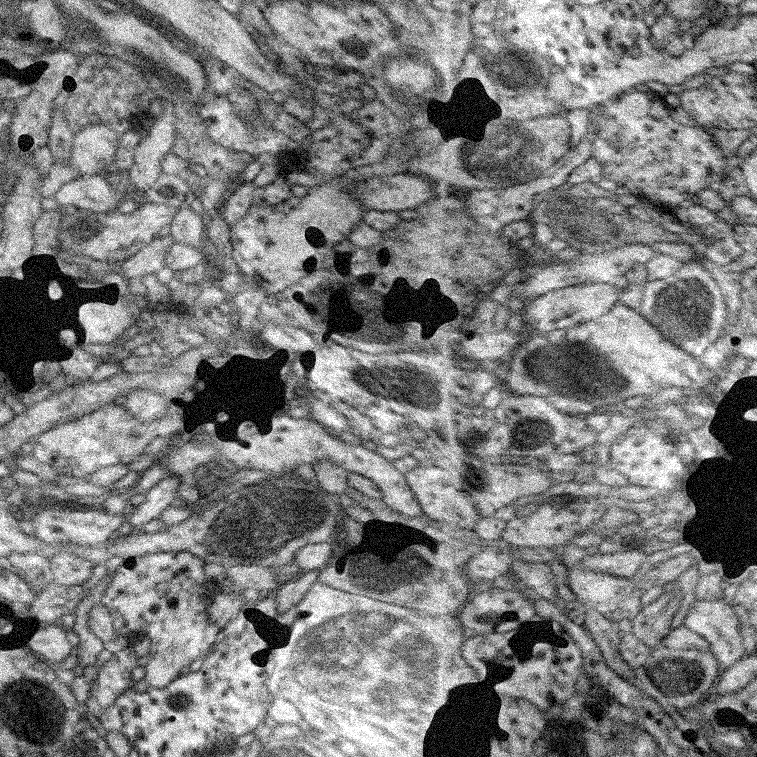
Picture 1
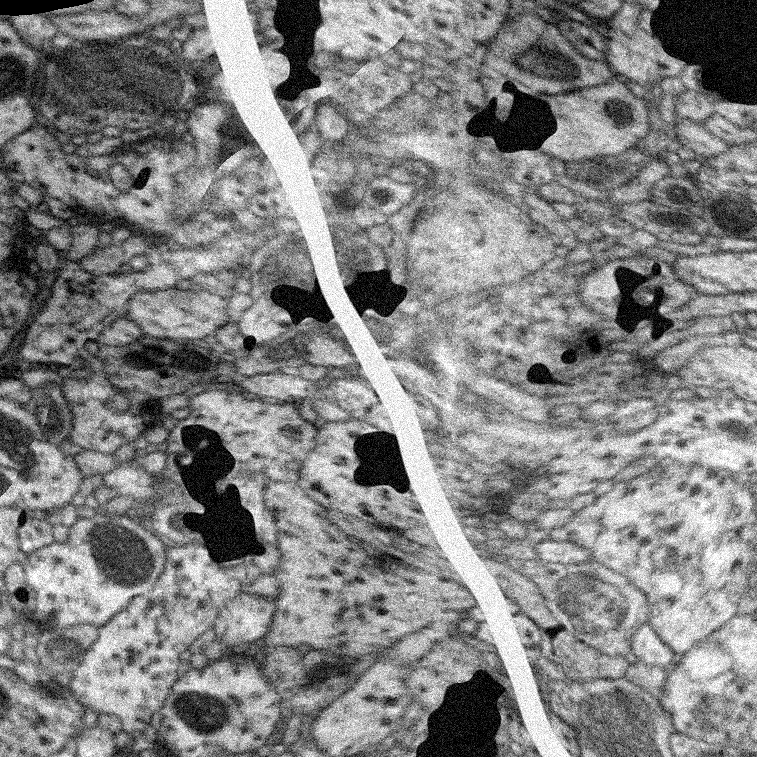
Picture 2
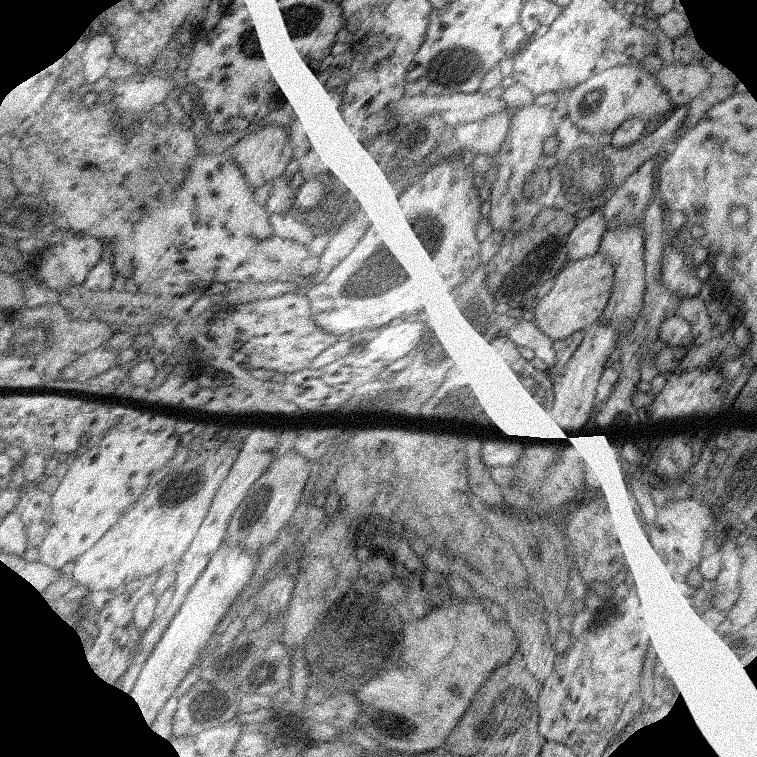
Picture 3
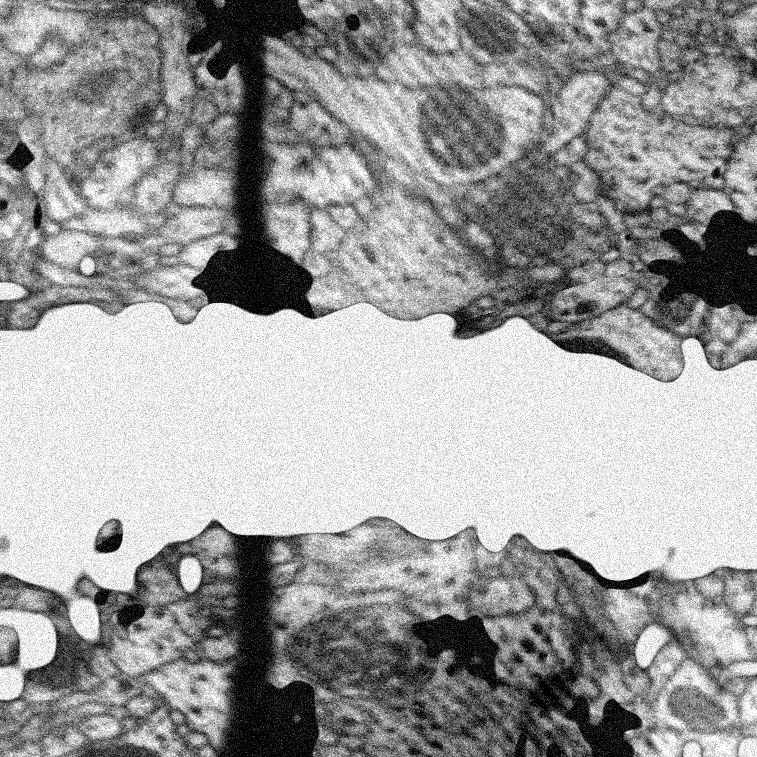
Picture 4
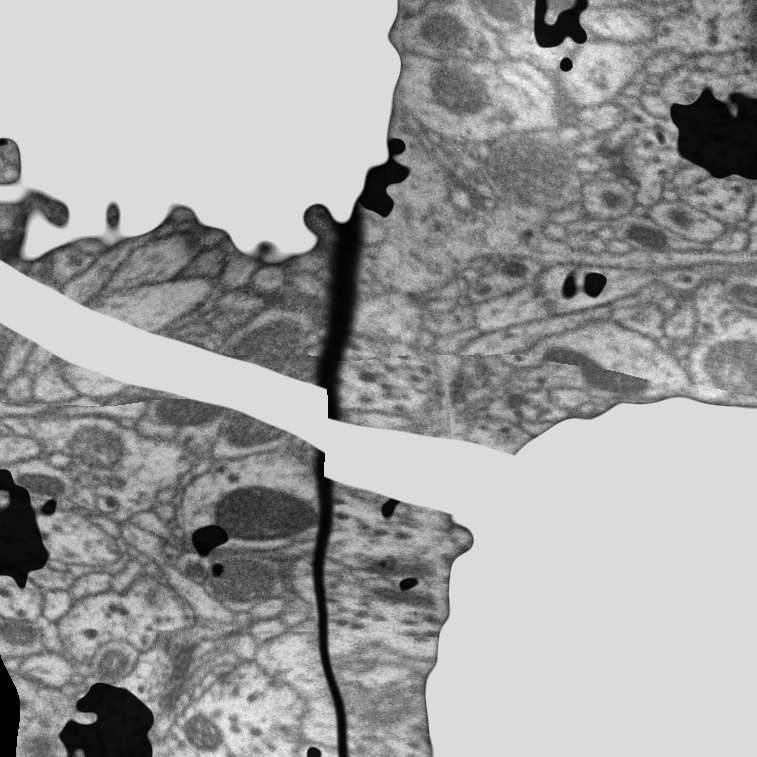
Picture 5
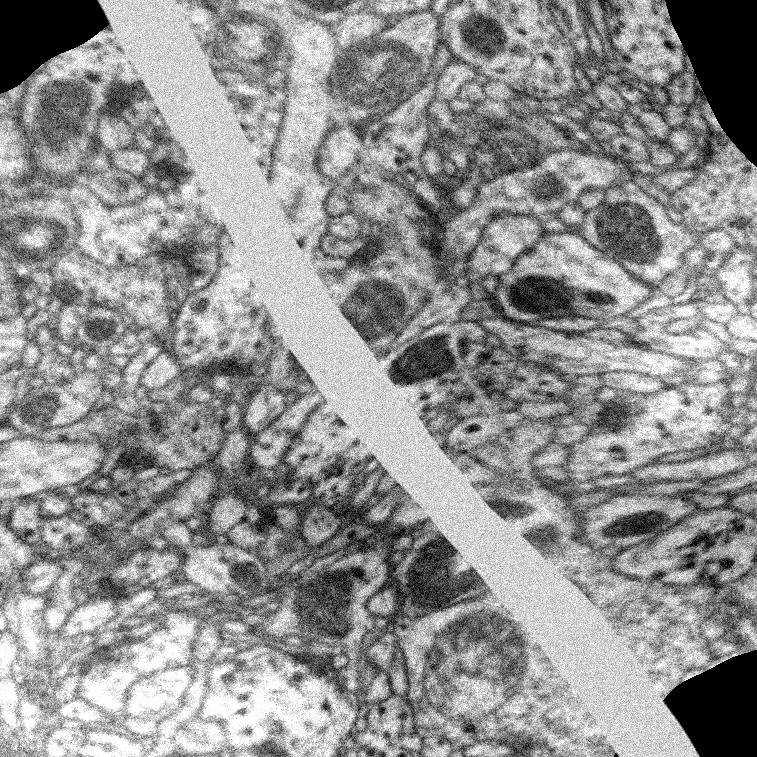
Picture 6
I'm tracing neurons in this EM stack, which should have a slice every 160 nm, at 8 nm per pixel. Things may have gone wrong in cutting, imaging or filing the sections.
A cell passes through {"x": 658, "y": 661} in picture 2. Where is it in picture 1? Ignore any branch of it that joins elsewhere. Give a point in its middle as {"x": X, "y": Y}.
{"x": 617, "y": 598}

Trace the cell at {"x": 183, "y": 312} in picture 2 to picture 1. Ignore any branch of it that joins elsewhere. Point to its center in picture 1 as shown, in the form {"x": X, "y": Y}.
{"x": 90, "y": 313}

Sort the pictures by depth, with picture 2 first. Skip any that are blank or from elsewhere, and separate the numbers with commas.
2, 3, 5, 4, 1, 6

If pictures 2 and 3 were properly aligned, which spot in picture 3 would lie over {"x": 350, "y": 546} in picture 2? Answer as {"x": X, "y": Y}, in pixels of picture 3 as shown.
{"x": 230, "y": 272}

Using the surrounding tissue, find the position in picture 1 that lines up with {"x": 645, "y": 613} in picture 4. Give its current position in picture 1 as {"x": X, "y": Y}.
{"x": 637, "y": 601}

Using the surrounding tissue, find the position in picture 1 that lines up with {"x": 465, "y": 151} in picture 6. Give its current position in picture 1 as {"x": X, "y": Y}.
{"x": 543, "y": 233}

